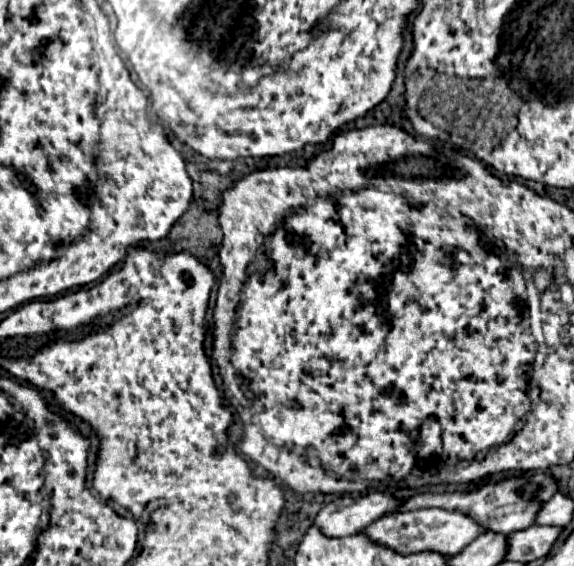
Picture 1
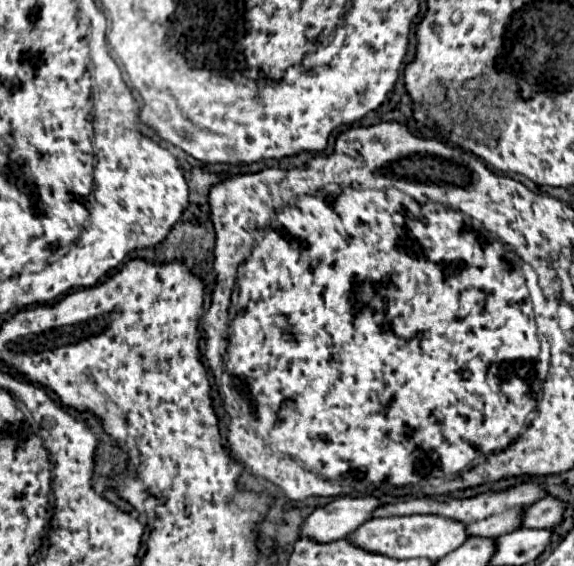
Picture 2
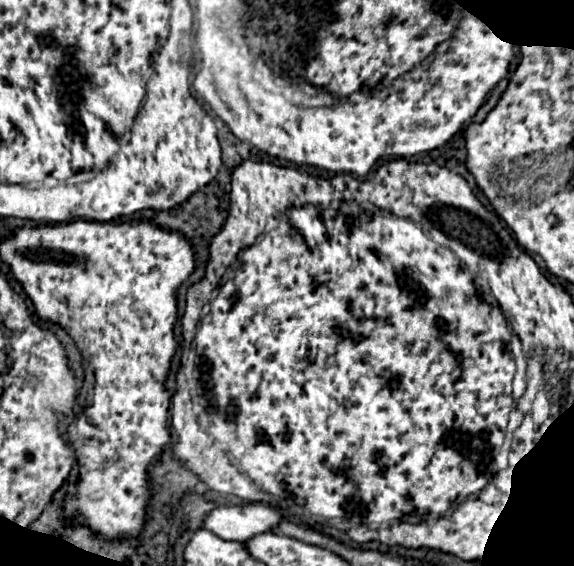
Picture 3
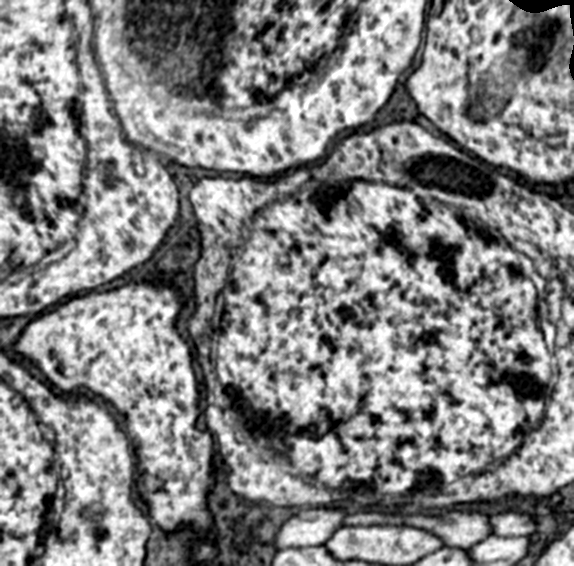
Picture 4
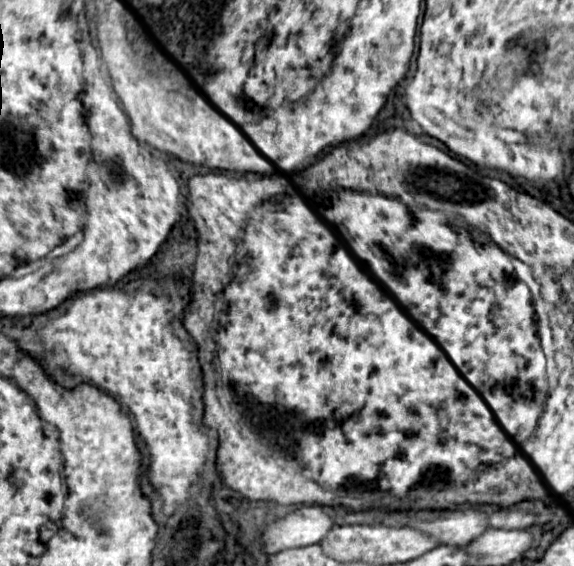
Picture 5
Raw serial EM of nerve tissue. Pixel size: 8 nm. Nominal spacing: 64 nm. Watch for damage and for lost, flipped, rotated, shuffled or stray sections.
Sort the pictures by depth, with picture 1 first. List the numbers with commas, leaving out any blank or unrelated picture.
1, 2, 3, 4, 5

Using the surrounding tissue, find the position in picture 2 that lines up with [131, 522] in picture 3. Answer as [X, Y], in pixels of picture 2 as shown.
[221, 561]

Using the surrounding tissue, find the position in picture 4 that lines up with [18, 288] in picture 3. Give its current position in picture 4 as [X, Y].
[36, 379]

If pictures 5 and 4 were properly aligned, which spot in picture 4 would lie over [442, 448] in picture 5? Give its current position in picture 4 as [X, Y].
[435, 454]

